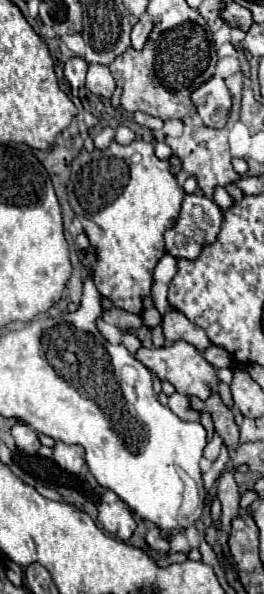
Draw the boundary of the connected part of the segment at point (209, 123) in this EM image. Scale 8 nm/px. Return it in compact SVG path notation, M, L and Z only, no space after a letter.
M218 75L208 79L204 85L200 85L192 93L192 101L198 109L198 115L202 117L206 127L224 127L232 109L232 95Z

